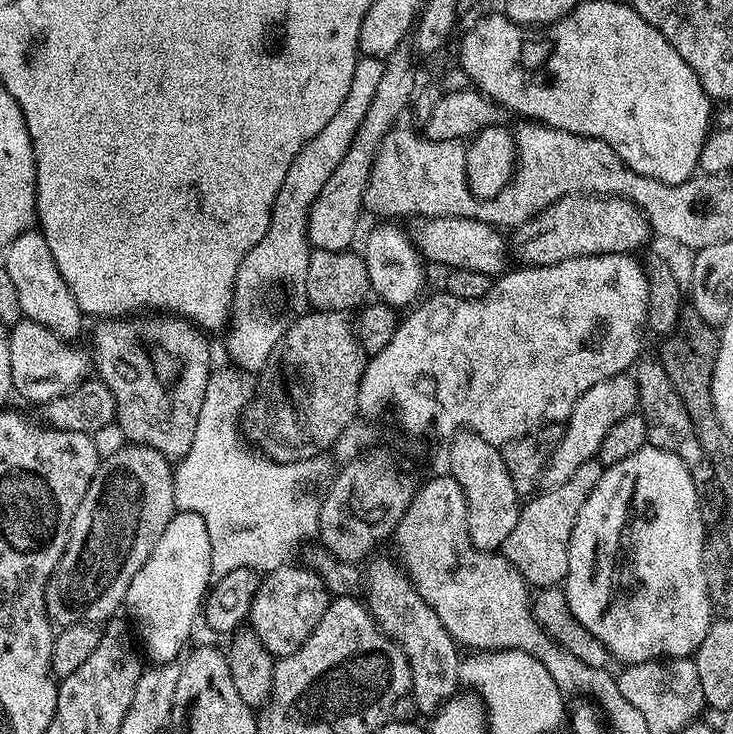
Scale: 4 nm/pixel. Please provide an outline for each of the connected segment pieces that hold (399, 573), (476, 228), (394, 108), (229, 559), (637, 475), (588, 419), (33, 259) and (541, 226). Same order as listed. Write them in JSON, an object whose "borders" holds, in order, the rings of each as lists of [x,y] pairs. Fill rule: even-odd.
{"borders":[[[[375,556],[367,561],[368,569],[365,567],[362,572],[362,588],[365,593],[368,591],[366,607],[380,629],[396,641],[406,654],[412,671],[410,700],[416,703],[418,711],[434,714],[452,696],[457,695],[459,688],[456,687],[461,687],[461,649],[446,626],[442,626],[442,618],[438,618],[436,609],[424,601],[422,594],[418,594],[408,573],[391,559],[388,561],[384,556]]],[[[429,216],[417,219],[413,224],[416,225],[410,228],[412,242],[425,261],[432,263],[433,260],[434,263],[445,264],[448,268],[461,268],[464,272],[477,272],[480,276],[492,276],[491,278],[499,277],[509,267],[509,241],[507,239],[504,241],[505,233],[499,228],[492,227],[491,224],[478,222],[470,218],[462,218],[461,216]]],[[[396,54],[387,61],[381,76],[375,77],[373,100],[369,109],[366,110],[366,118],[362,120],[362,126],[350,142],[350,150],[346,150],[346,158],[338,162],[338,170],[322,186],[320,191],[321,199],[315,200],[312,204],[312,214],[308,217],[308,239],[316,246],[348,246],[356,236],[356,223],[362,217],[362,197],[368,185],[372,163],[380,150],[380,140],[386,138],[386,134],[397,123],[400,115],[405,115],[406,109],[411,105],[413,97],[417,93],[418,82],[412,73],[412,64],[406,57]],[[326,200],[336,200],[332,208],[328,208]],[[328,220],[332,220],[332,225],[328,228]]],[[[235,366],[215,369],[206,384],[206,394],[195,427],[194,442],[186,456],[175,465],[172,473],[174,502],[182,512],[193,512],[206,522],[210,534],[210,570],[213,581],[226,578],[234,570],[250,568],[257,574],[267,574],[287,565],[292,555],[299,553],[320,531],[320,500],[304,489],[308,480],[307,463],[280,464],[263,451],[251,448],[240,433],[240,415],[256,392],[257,377]]],[[[643,446],[637,452],[632,452],[629,456],[621,458],[617,464],[612,464],[603,469],[600,474],[600,481],[598,486],[594,486],[594,490],[586,498],[586,502],[582,506],[582,510],[578,510],[578,518],[574,522],[574,530],[570,534],[570,558],[568,559],[568,577],[564,580],[562,585],[566,598],[570,602],[570,610],[574,614],[574,618],[578,618],[578,622],[582,622],[582,626],[586,626],[586,630],[590,630],[590,634],[594,634],[594,638],[598,638],[598,642],[602,642],[602,646],[606,646],[609,657],[613,661],[621,660],[621,665],[627,666],[629,664],[641,664],[647,660],[659,660],[661,658],[688,658],[695,653],[696,647],[702,642],[702,638],[706,638],[706,630],[710,630],[714,619],[714,613],[712,613],[712,600],[708,597],[708,591],[710,591],[710,585],[708,583],[708,575],[704,573],[704,541],[706,539],[706,528],[704,532],[704,520],[700,517],[700,500],[696,497],[698,492],[698,485],[692,480],[692,468],[687,464],[685,457],[681,456],[679,452],[667,452],[661,448],[653,448],[651,446]]],[[[628,374],[611,376],[598,382],[598,386],[590,386],[574,404],[574,410],[565,423],[562,440],[557,444],[553,454],[551,451],[549,455],[548,467],[544,472],[545,478],[549,479],[549,485],[560,485],[586,460],[593,459],[597,455],[596,451],[603,446],[604,439],[611,434],[612,427],[622,423],[631,412],[637,411],[639,399],[640,391],[636,388],[636,381]]],[[[29,230],[18,238],[14,238],[3,249],[2,266],[14,281],[18,289],[20,311],[36,324],[41,324],[53,337],[67,342],[72,340],[84,328],[86,317],[81,312],[74,294],[70,294],[70,286],[58,274],[58,266],[54,266],[54,256],[50,254],[50,246],[46,246],[44,233],[39,230]]],[[[568,195],[552,203],[534,218],[513,231],[512,242],[525,265],[553,265],[566,258],[599,256],[602,253],[635,253],[647,236],[650,226],[635,205],[620,197]]]]}

